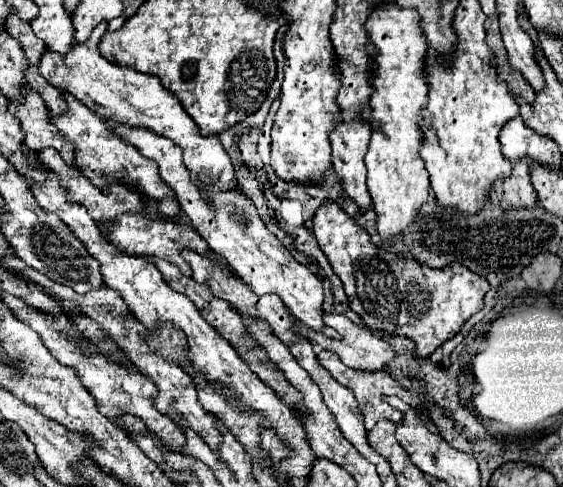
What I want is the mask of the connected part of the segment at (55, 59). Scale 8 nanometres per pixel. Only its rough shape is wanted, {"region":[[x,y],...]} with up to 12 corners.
{"region":[[108,23],[40,75],[102,119],[154,131],[204,189],[236,189],[216,135],[202,137],[158,77],[100,55]]}

